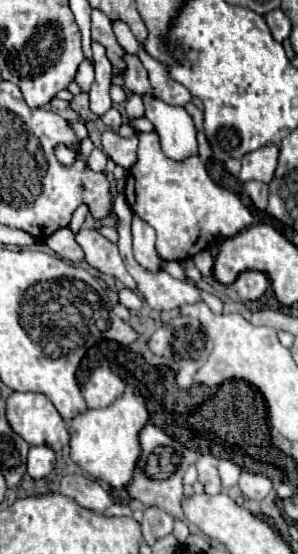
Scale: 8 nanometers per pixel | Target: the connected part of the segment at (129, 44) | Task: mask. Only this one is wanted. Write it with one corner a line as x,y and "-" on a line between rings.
114,23
114,33
116,33
118,43
126,49
126,53
136,55
140,51
140,41
130,33
130,29
124,23

